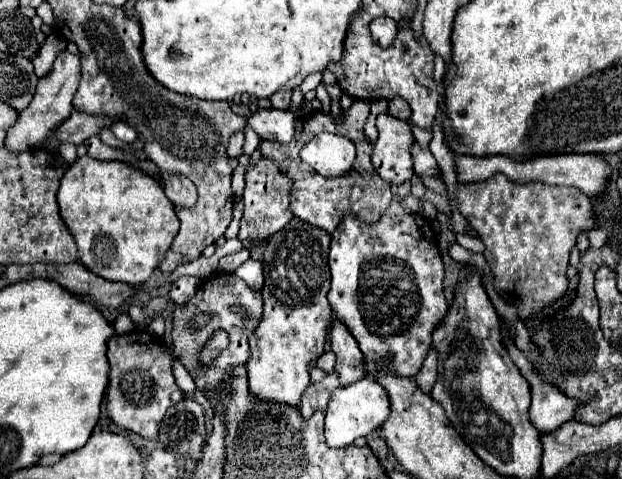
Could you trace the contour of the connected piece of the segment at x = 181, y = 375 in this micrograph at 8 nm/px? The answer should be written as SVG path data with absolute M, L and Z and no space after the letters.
M174 359L174 367L172 367L172 373L174 373L174 379L176 379L176 385L184 391L184 393L190 393L196 389L196 383L194 379L188 375L188 371L184 369L184 365L180 361Z

